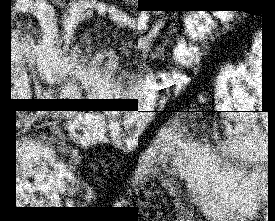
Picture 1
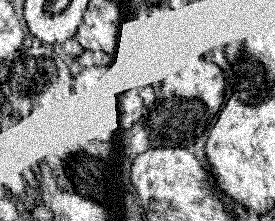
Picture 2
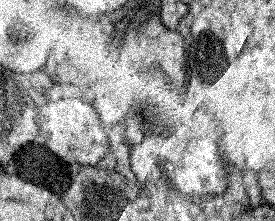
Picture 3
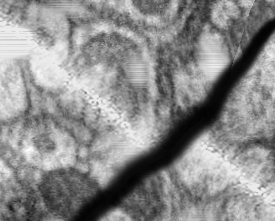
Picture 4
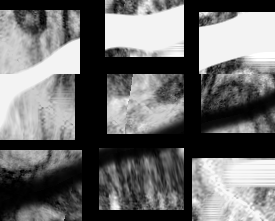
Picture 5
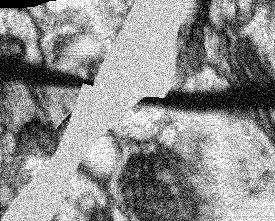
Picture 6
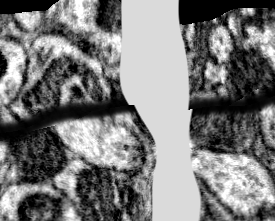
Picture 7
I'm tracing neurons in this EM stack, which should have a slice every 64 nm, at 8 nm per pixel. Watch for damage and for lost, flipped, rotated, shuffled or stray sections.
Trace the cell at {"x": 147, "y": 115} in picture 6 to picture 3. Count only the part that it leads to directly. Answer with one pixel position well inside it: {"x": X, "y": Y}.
{"x": 73, "y": 130}

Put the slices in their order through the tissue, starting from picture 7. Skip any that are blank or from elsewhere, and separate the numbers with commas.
7, 5, 1, 4, 6, 2, 3

